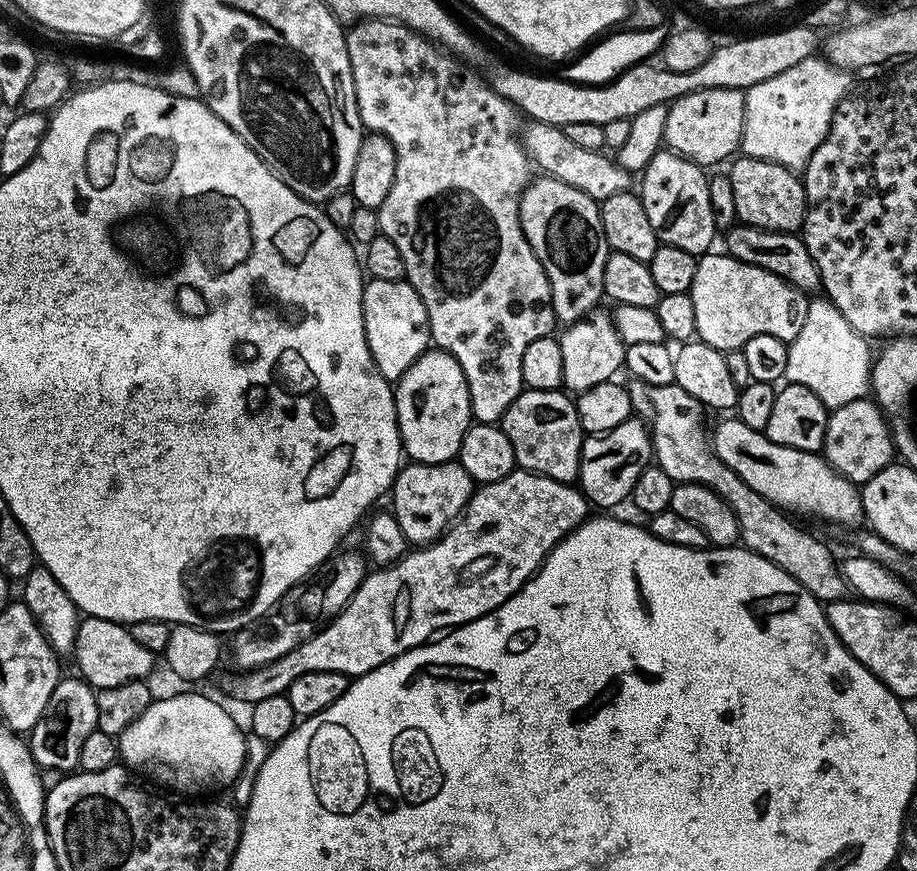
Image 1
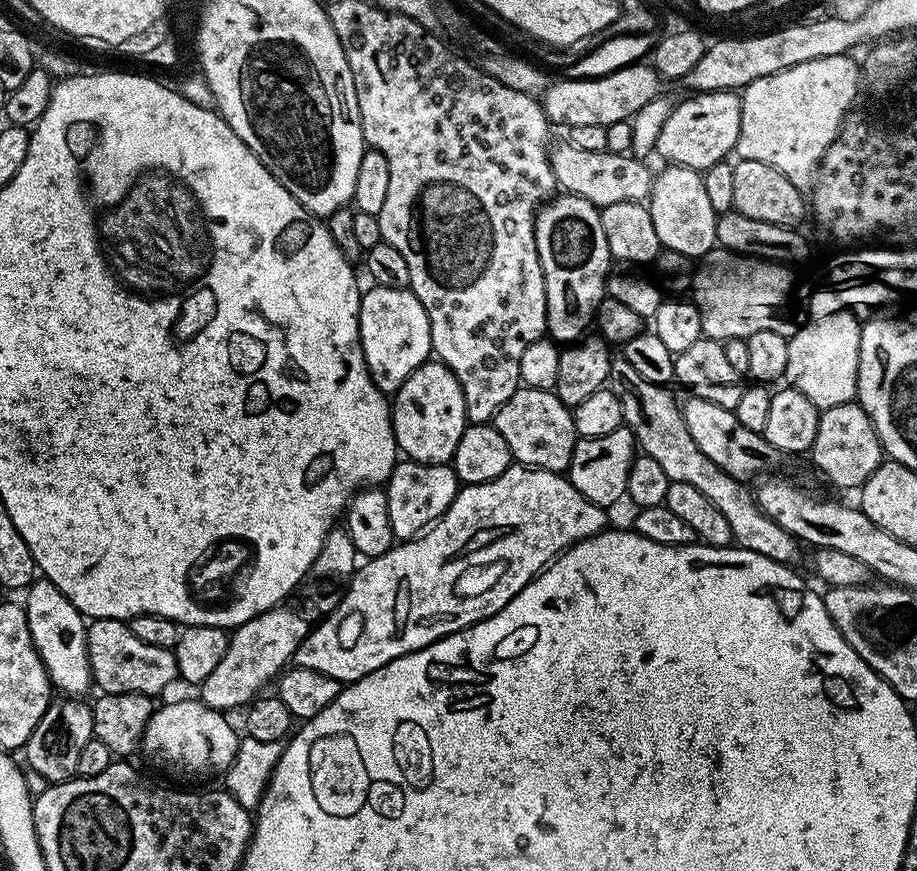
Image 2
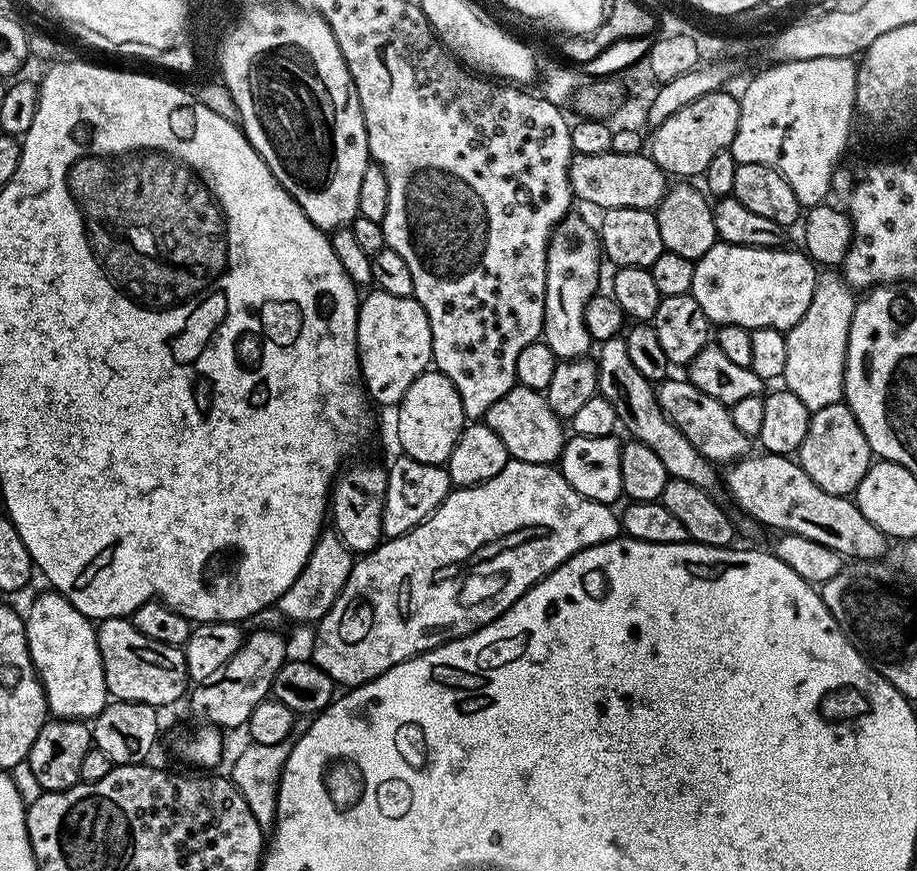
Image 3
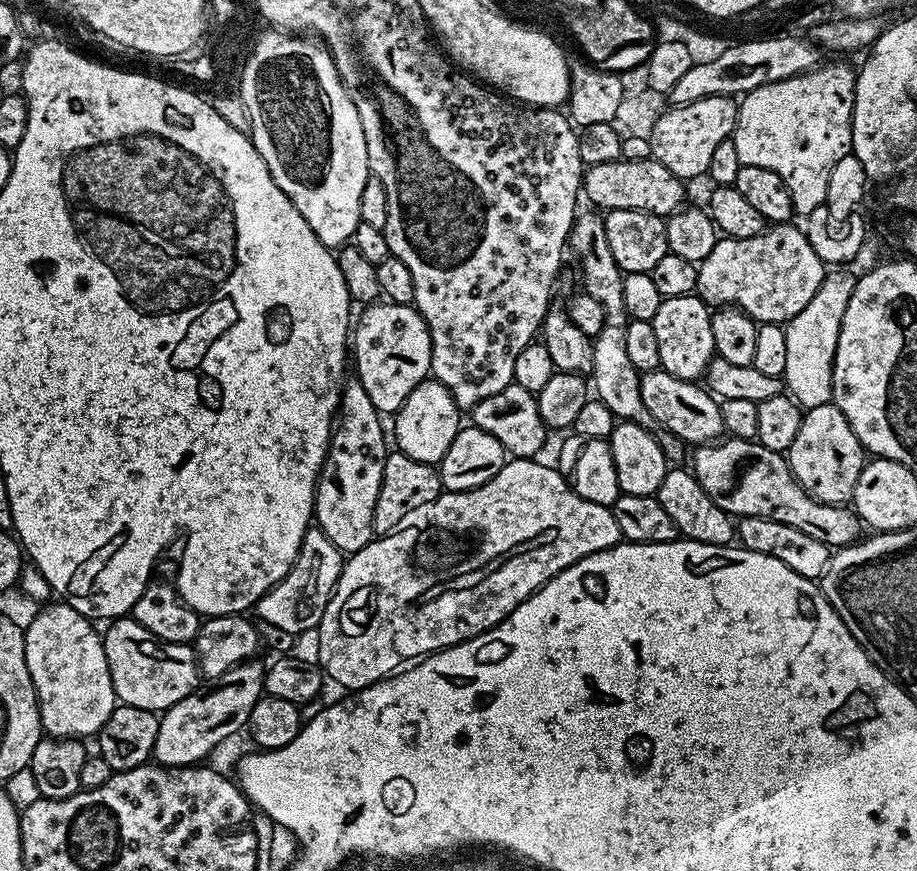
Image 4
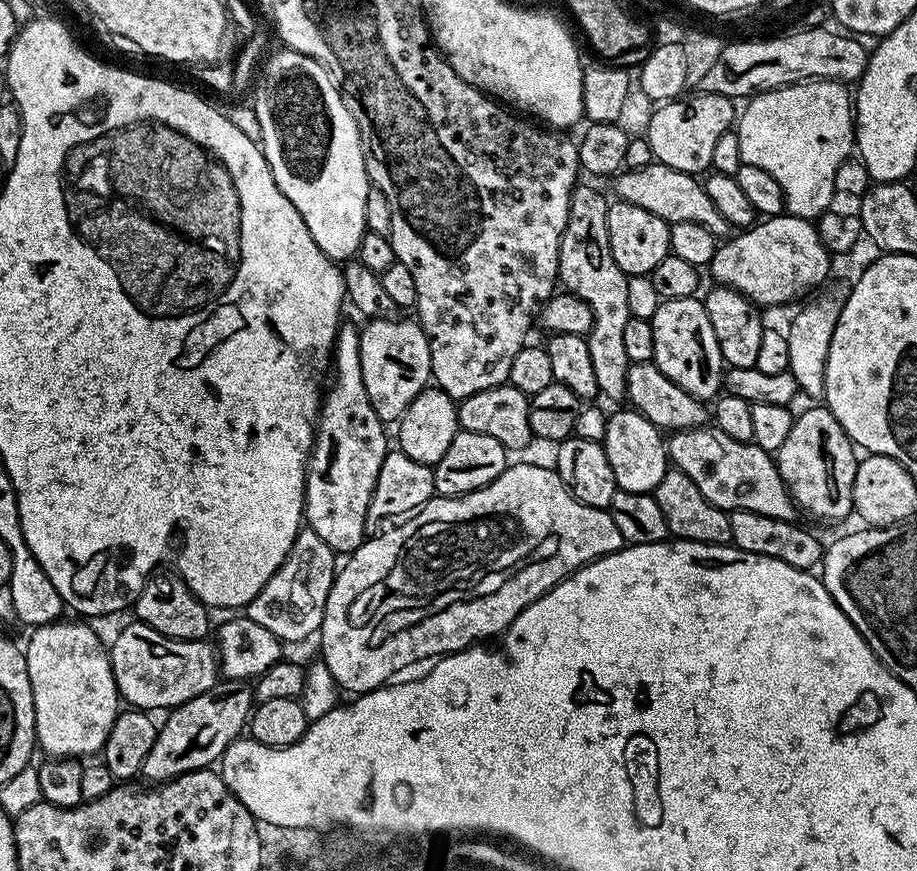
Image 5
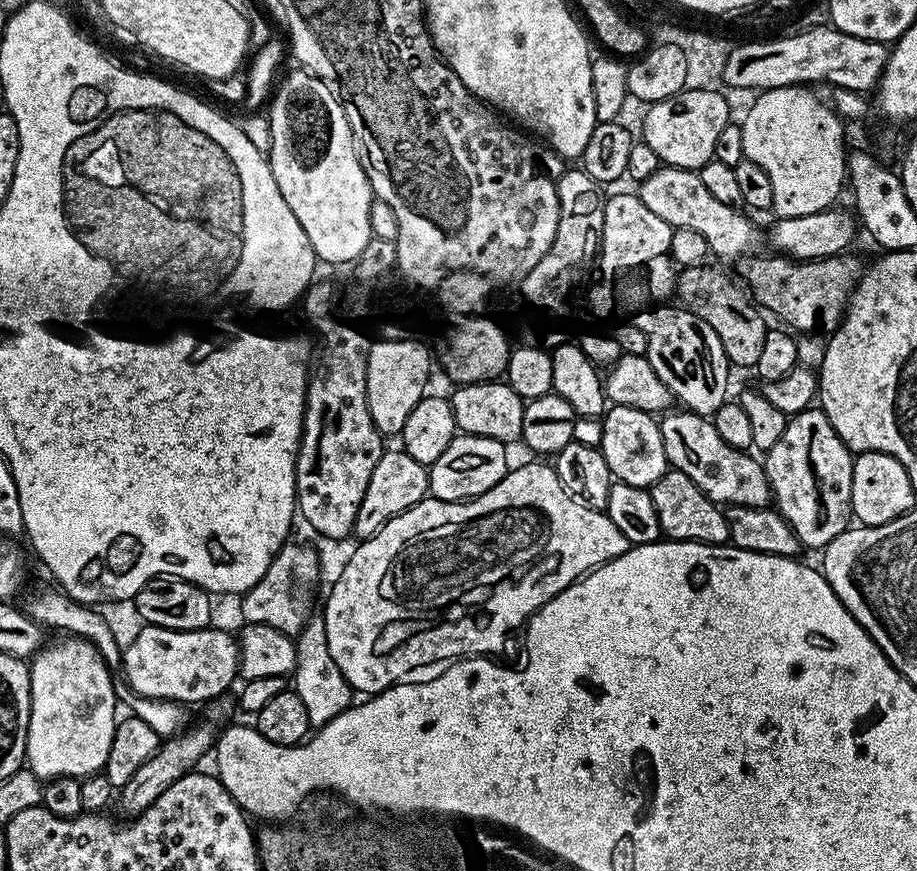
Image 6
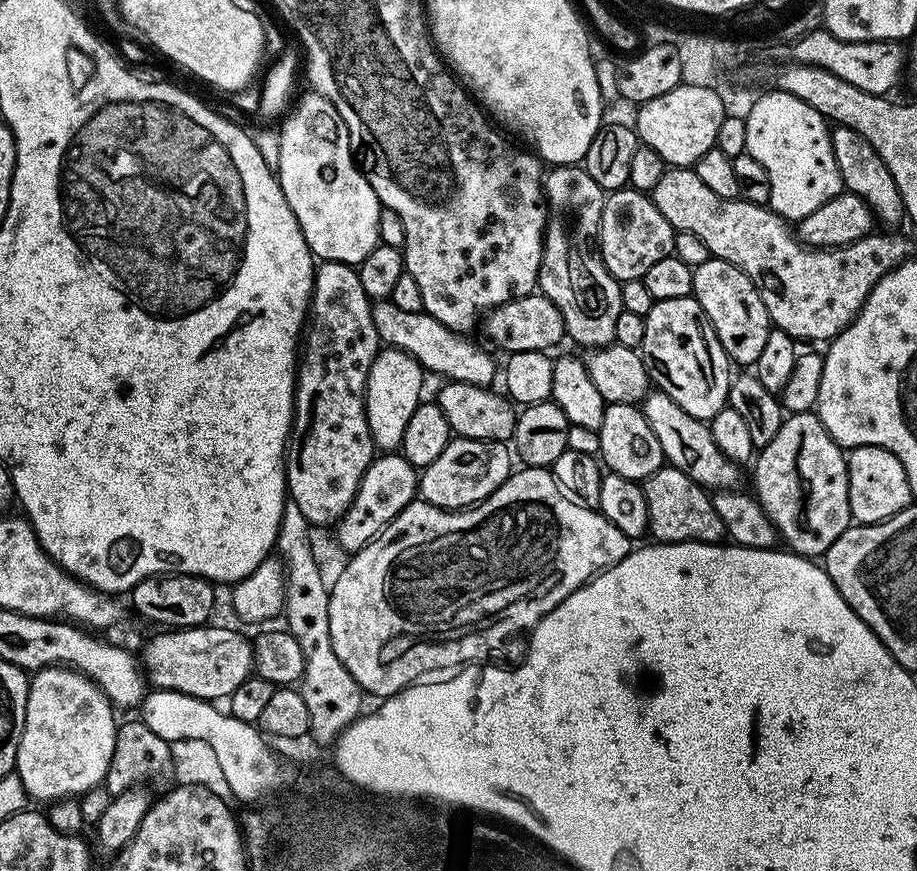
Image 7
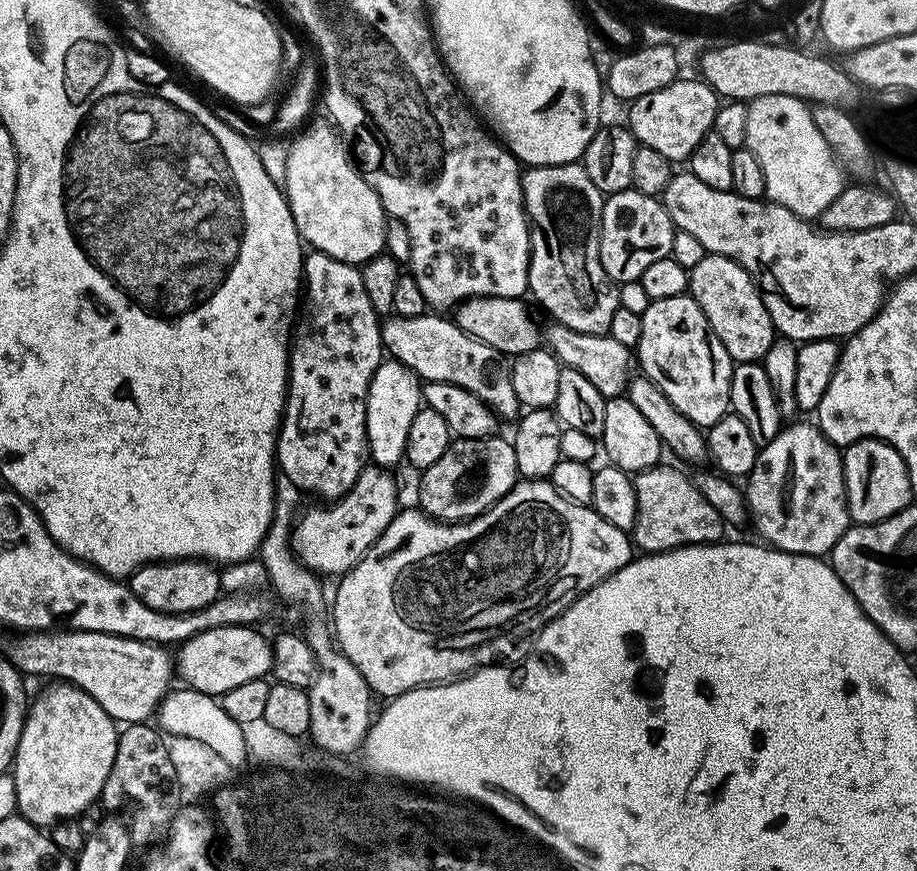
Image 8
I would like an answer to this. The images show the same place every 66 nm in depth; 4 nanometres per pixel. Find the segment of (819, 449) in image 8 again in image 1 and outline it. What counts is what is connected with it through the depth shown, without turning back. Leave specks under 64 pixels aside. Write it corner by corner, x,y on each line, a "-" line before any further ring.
863,398
829,411
822,455
835,472
857,486
863,486
887,464
893,463
892,434
888,431
888,422
875,399

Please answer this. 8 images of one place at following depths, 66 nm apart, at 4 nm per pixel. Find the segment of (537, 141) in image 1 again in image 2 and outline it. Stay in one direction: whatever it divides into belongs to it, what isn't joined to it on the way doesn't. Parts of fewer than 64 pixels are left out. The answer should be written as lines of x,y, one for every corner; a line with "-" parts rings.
567,142
553,143
550,159
557,185
567,195
586,198
598,209
614,202
647,201
652,189
653,169
648,169
643,159
623,152
599,152
598,150
578,150
578,146

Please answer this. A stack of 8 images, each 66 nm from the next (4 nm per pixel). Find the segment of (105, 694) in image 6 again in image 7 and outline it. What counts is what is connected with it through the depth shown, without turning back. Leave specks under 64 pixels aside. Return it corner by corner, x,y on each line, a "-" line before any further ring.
57,666
41,668
35,673
28,685
26,722
22,726
14,769
16,776
22,778
22,786
28,797
33,801
55,802
79,798
91,788
103,785
116,749
118,719
115,714
114,706
106,699
103,690
81,672

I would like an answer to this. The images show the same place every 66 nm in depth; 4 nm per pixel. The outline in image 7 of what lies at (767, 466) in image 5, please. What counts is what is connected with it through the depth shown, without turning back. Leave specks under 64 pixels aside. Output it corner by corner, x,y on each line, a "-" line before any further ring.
659,390
649,391
644,397
642,411
646,422
650,422
650,430
654,430
654,438
658,438
658,446
662,446
665,461
671,467
682,470
706,490
736,490
741,487
741,465
735,464
718,450
712,429
705,421
686,414
674,398

